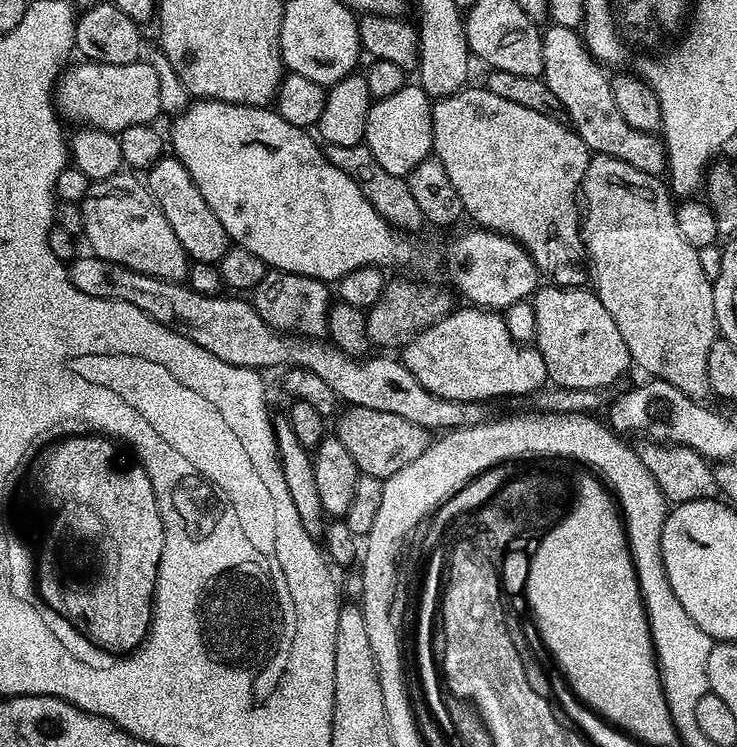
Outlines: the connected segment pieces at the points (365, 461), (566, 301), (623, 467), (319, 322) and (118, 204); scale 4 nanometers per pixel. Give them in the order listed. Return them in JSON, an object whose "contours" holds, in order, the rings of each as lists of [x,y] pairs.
{"contours":[[[[349,407],[348,412],[339,413],[340,421],[336,424],[335,439],[350,450],[356,467],[365,476],[390,478],[402,466],[414,462],[430,445],[430,436],[427,431],[414,422],[406,422],[406,418],[398,418],[398,414],[386,414],[382,410],[366,410],[365,408]]],[[[547,286],[541,287],[539,291],[531,297],[532,304],[532,320],[536,323],[536,340],[534,347],[542,354],[542,358],[546,362],[546,370],[548,371],[549,381],[558,388],[577,388],[578,390],[597,390],[607,389],[607,384],[612,383],[627,367],[630,366],[630,357],[628,347],[625,340],[622,339],[622,330],[618,330],[618,322],[614,322],[614,318],[610,318],[610,310],[606,310],[606,306],[602,306],[602,302],[597,298],[595,291],[589,290],[584,286]]],[[[611,427],[604,431],[604,461],[598,464],[598,472],[610,485],[611,491],[618,501],[619,511],[622,513],[624,531],[628,537],[628,549],[632,551],[632,564],[636,568],[636,580],[640,584],[640,594],[644,598],[648,623],[652,629],[652,646],[656,650],[656,662],[664,686],[664,697],[673,715],[678,716],[682,710],[682,705],[690,702],[696,704],[698,698],[702,698],[710,691],[708,686],[708,659],[714,641],[711,636],[707,636],[699,628],[694,622],[694,618],[690,618],[690,614],[686,614],[682,602],[678,602],[678,598],[668,581],[666,566],[664,565],[664,551],[662,550],[662,534],[660,532],[664,528],[664,521],[668,518],[669,501],[664,493],[660,491],[658,482],[652,477],[650,470],[646,470],[646,466],[640,461],[639,455],[633,449],[631,452],[618,439],[620,438],[613,432]]],[[[269,270],[250,296],[256,313],[281,334],[296,333],[305,338],[324,338],[328,335],[329,285],[302,274]]],[[[121,170],[116,173],[115,176],[111,176],[110,178],[106,178],[105,180],[97,180],[95,183],[89,187],[88,195],[84,197],[82,201],[82,211],[84,213],[84,231],[82,233],[83,239],[88,239],[88,244],[93,253],[95,255],[101,256],[102,258],[106,258],[110,262],[118,262],[122,266],[126,266],[130,270],[138,270],[142,274],[150,274],[154,278],[158,278],[159,280],[170,280],[173,282],[180,282],[187,277],[188,270],[190,267],[190,257],[187,256],[184,252],[184,247],[182,246],[182,242],[178,242],[178,238],[174,238],[174,230],[170,230],[170,222],[166,222],[166,214],[162,214],[162,210],[156,205],[155,198],[152,197],[151,192],[148,191],[147,187],[143,183],[140,184],[135,180],[127,171]]]]}

